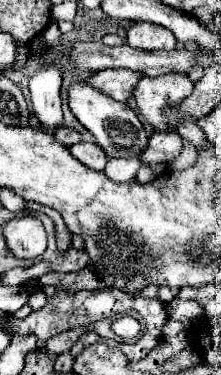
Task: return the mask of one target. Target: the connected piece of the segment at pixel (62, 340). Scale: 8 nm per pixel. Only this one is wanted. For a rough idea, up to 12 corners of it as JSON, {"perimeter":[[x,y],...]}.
{"perimeter":[[71,328],[47,340],[51,356],[67,352],[85,328]]}

